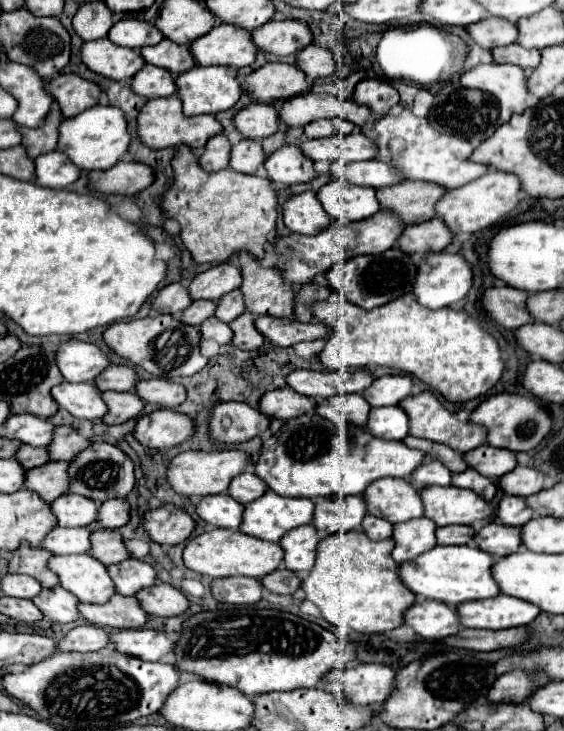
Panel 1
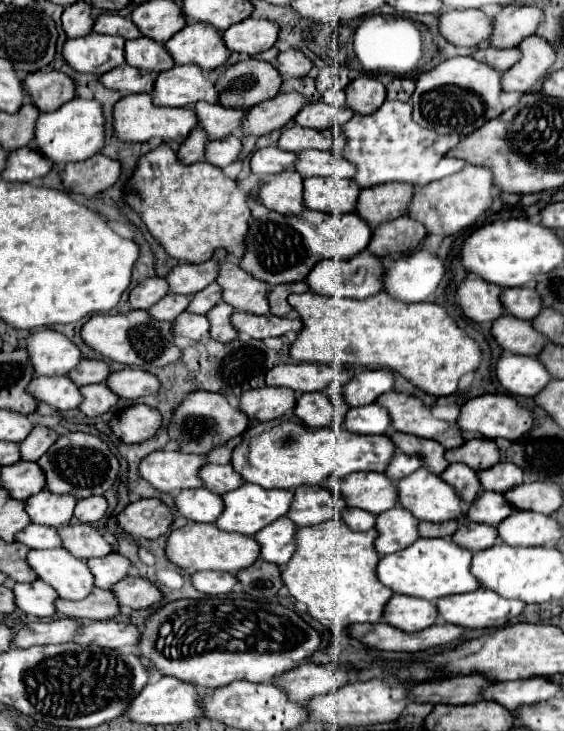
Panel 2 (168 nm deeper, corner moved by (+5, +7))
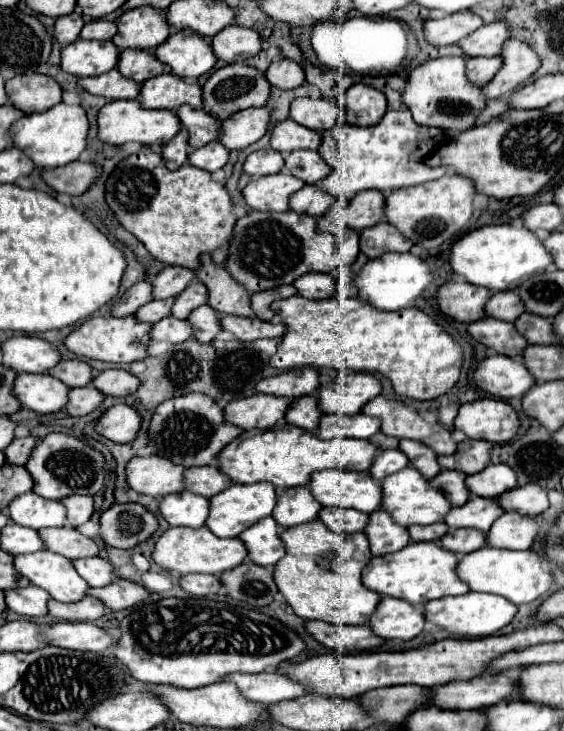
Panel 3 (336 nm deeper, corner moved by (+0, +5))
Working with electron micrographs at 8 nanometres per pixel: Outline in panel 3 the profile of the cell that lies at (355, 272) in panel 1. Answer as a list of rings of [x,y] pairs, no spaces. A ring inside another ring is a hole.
[[[307,273],[293,285],[307,299],[329,299],[335,295],[335,279],[329,273]]]

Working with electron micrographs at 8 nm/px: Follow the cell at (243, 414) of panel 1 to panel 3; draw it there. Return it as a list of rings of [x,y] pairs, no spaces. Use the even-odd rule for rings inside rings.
[[[189,393],[167,399],[155,409],[149,421],[147,439],[149,445],[155,449],[155,455],[167,457],[169,461],[183,467],[195,467],[209,465],[217,457],[217,453],[241,433],[243,431],[239,427],[229,425],[223,419],[223,411],[217,407],[215,401],[211,401],[211,397],[203,393]]]

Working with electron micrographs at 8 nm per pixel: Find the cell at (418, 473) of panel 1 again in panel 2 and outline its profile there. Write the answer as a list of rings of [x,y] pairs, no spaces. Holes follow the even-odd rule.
[[[398,451],[398,453],[394,455],[394,459],[390,461],[390,465],[388,465],[388,469],[386,469],[386,475],[388,475],[394,483],[398,483],[400,479],[404,479],[406,475],[412,475],[412,473],[414,473],[416,469],[420,469],[420,467],[422,467],[422,459],[410,457],[410,455]]]

